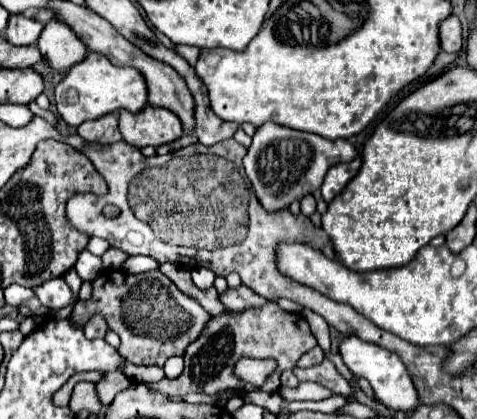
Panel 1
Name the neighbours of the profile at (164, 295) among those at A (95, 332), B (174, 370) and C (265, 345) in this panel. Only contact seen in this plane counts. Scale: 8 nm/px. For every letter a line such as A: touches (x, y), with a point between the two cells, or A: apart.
A: touches (102, 318)
B: touches (172, 357)
C: touches (198, 337)

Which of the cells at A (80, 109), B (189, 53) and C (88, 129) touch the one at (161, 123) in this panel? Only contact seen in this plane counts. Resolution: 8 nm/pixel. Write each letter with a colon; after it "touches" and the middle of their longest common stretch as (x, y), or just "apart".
A: touches (131, 112)
B: apart
C: touches (118, 127)

